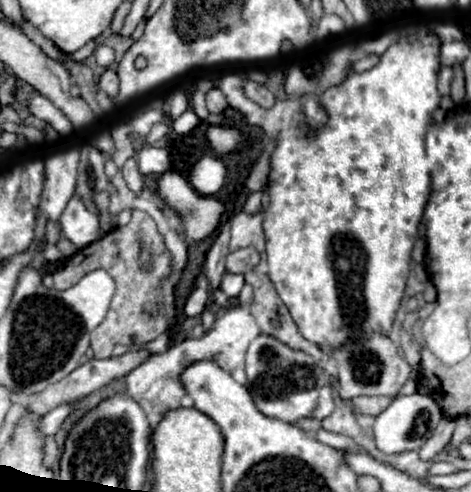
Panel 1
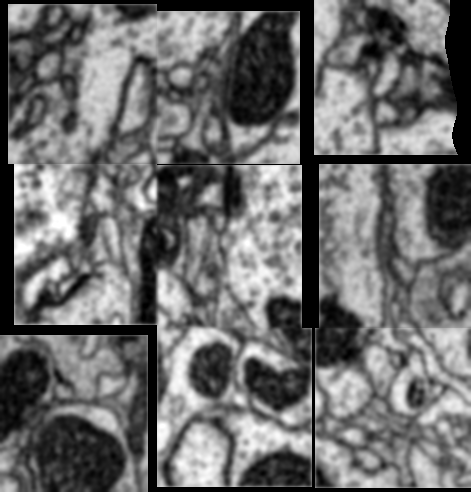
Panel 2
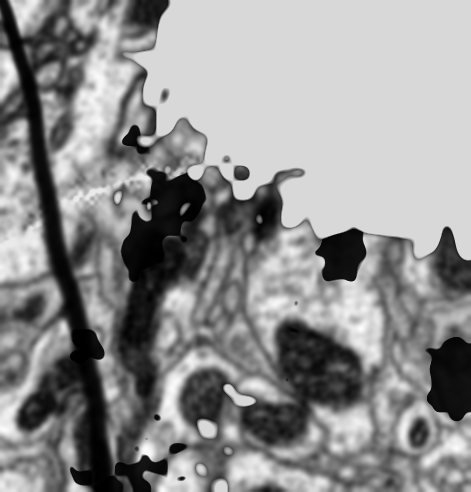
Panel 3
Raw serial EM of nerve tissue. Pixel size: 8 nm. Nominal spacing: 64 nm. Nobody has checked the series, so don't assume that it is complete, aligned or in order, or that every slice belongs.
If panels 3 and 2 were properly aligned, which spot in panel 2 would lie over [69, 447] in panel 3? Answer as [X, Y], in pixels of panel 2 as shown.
[30, 461]

